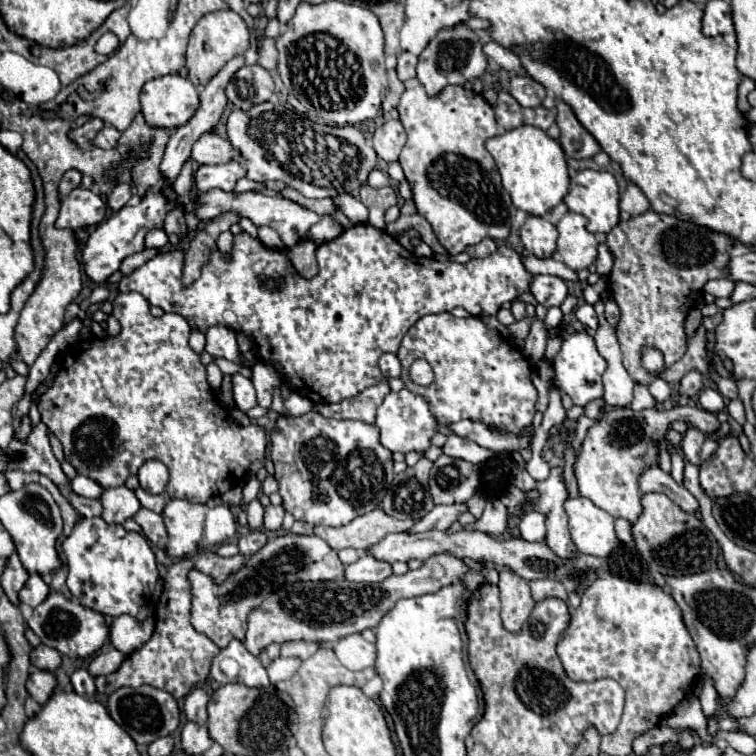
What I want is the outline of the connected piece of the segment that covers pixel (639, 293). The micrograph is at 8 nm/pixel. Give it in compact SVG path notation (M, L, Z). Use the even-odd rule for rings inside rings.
M646 211L628 221L620 221L606 239L606 245L614 253L614 267L608 283L614 293L614 301L620 307L620 321L616 325L616 337L622 351L624 369L636 383L648 385L652 377L640 365L640 349L654 345L664 353L666 367L678 361L686 351L684 319L694 307L692 293L702 291L708 279L724 277L722 269L728 261L728 249L734 241L726 235L714 233L706 227L698 227L688 221L680 221L674 215L662 215Z

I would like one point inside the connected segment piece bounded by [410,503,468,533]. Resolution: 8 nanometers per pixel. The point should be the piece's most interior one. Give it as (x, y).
(442, 516)

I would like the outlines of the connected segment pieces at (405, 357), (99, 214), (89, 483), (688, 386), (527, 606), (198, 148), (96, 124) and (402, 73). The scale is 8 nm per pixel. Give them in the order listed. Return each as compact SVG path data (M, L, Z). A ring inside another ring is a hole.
M452 313L426 315L410 327L398 349L402 363L402 379L414 393L422 393L434 405L438 423L456 423L460 419L478 419L494 427L506 427L520 433L534 419L536 389L530 381L530 363L510 341L488 331L480 317L456 319ZM416 359L426 359L434 371L434 383L428 387L416 385L410 379L410 365Z
M76 187L68 197L62 199L60 215L56 219L56 227L80 229L100 223L106 217L106 203L100 195L92 193L90 189Z
M76 475L72 479L72 491L82 495L82 497L90 497L90 499L98 499L104 493L104 487L98 485L96 481L84 477L84 475Z
M690 371L688 375L682 377L682 381L678 385L678 393L692 399L692 397L698 395L698 391L702 389L702 385L704 385L704 375L698 373L698 371Z
M500 571L498 589L500 589L500 601L502 601L502 623L506 631L518 633L534 609L530 587L516 573Z
M204 133L192 147L192 159L200 165L206 163L226 163L226 161L238 161L242 163L242 155L228 139L218 137L216 133Z
M92 117L88 123L84 123L82 127L76 127L76 129L72 129L72 133L70 133L70 139L74 139L78 145L84 145L84 143L90 143L96 135L98 135L98 131L104 127L104 121L102 119L96 119L96 117Z
M400 53L398 55L398 79L400 81L408 81L408 79L414 79L416 77L416 65L418 65L418 57L412 55L412 53Z

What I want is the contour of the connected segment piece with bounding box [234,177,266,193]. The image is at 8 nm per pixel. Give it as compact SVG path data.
M240 179L238 181L238 185L236 185L236 189L234 191L238 191L238 193L242 193L242 191L264 191L266 189L266 185L264 183L256 183L256 181L250 181L250 179Z

